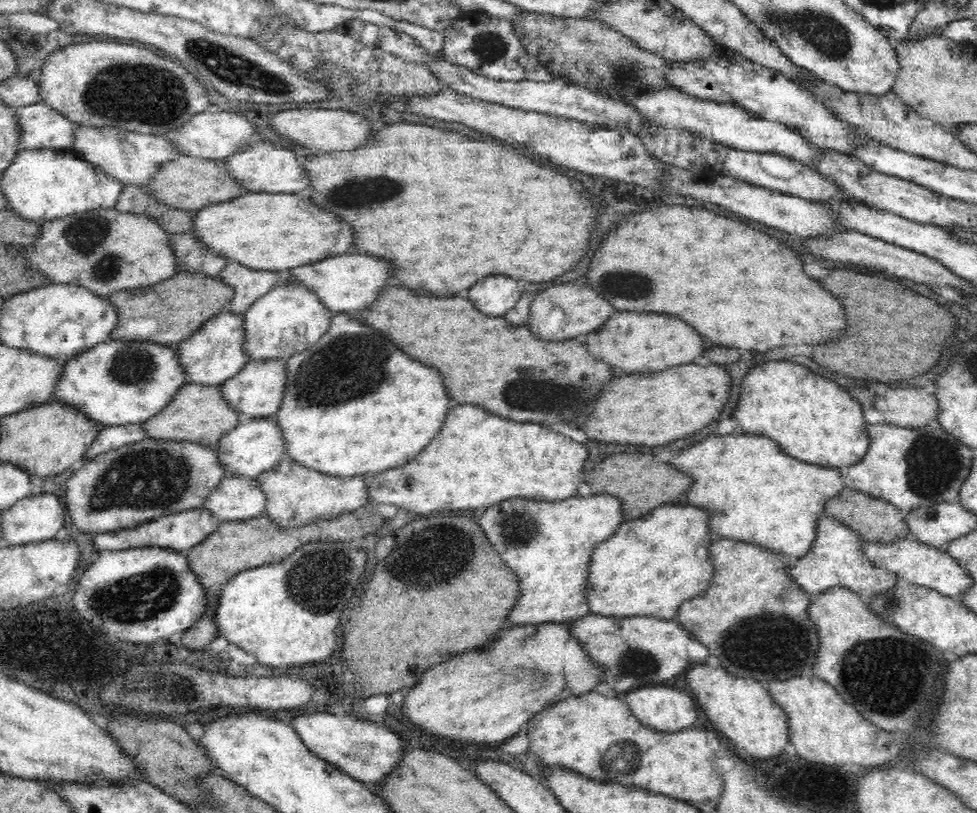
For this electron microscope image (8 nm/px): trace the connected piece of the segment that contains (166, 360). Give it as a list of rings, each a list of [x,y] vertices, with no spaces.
[[[108,340],[96,344],[86,352],[80,353],[66,362],[63,373],[54,392],[56,399],[73,406],[103,427],[127,424],[142,425],[172,402],[174,395],[180,392],[188,382],[184,365],[177,355],[179,343],[170,345],[152,340]]]

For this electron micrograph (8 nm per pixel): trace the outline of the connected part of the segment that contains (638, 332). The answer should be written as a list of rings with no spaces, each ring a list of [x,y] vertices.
[[[616,312],[604,328],[586,338],[586,348],[592,356],[608,362],[616,376],[630,376],[636,372],[656,372],[680,366],[680,362],[694,362],[702,356],[702,338],[692,326],[676,316],[646,314],[646,312]]]

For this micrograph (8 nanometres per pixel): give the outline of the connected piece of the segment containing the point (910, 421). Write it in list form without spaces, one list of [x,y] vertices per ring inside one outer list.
[[[896,388],[888,390],[875,400],[875,408],[884,414],[884,423],[902,428],[924,428],[929,422],[937,420],[939,404],[936,395],[924,392],[924,388]]]

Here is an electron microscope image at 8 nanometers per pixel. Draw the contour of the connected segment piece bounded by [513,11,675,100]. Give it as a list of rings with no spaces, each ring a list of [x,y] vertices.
[[[524,11],[521,17],[513,22],[513,29],[521,40],[526,50],[537,56],[537,60],[550,73],[553,78],[562,78],[568,82],[578,84],[580,87],[609,94],[615,98],[638,96],[640,93],[654,92],[660,89],[675,88],[666,78],[666,73],[674,67],[674,64],[662,58],[659,54],[648,52],[632,42],[628,36],[614,30],[600,19],[584,20],[572,18],[558,18],[544,13],[529,13]]]

